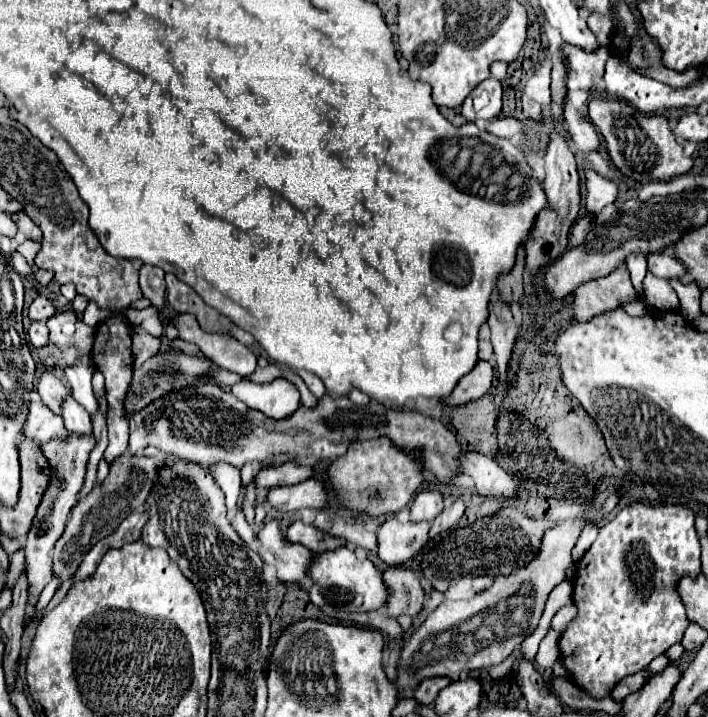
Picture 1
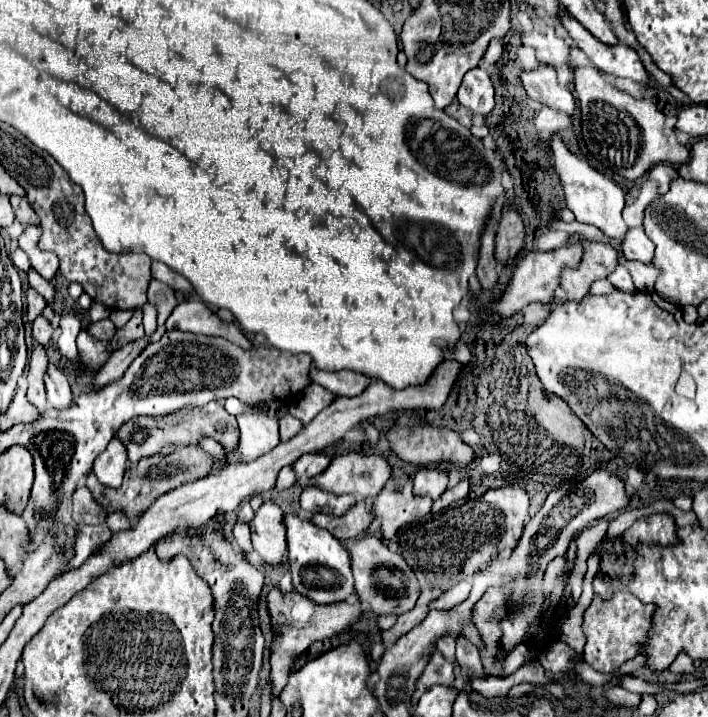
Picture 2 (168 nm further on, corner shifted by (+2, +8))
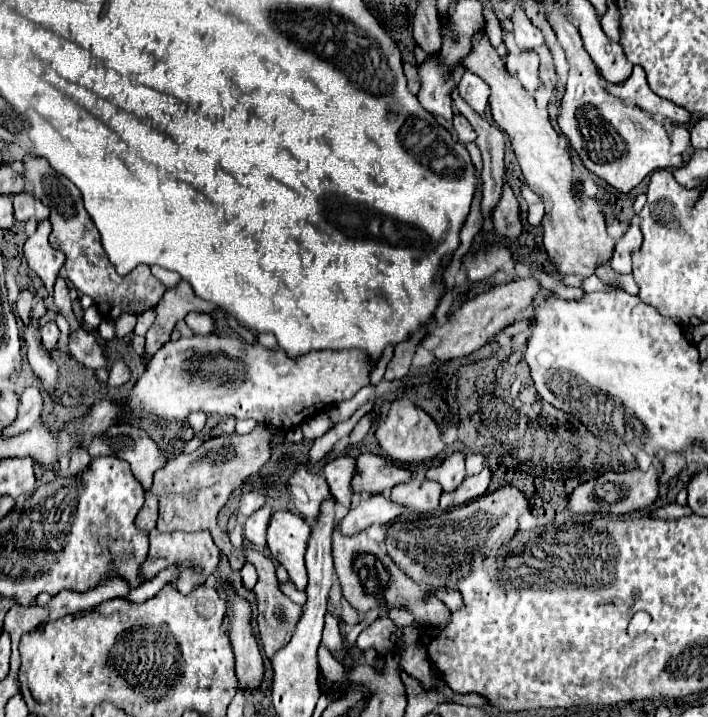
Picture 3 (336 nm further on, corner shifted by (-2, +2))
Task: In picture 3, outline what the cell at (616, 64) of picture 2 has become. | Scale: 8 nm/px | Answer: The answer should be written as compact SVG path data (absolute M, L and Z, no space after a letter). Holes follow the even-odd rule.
M634 66L632 74L628 76L628 82L620 82L620 86L612 86L612 82L604 82L604 78L600 78L600 82L602 82L602 86L606 86L606 90L612 96L622 98L628 104L640 106L646 112L662 114L678 124L684 124L690 120L690 112L686 112L684 108L676 106L674 102L670 102L666 98L658 98L658 94L654 94L650 90L642 66Z

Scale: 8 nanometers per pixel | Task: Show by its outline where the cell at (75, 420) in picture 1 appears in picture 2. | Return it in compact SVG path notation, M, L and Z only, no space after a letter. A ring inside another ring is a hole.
M48 362L46 374L44 374L44 384L46 384L48 402L54 408L68 408L68 404L72 404L70 384L68 384L66 376L52 362Z

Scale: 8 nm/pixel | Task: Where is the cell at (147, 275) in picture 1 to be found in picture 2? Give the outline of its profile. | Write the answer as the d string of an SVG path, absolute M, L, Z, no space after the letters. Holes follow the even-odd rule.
M152 280L148 288L148 300L158 306L158 322L166 322L172 310L178 306L176 292L158 280Z

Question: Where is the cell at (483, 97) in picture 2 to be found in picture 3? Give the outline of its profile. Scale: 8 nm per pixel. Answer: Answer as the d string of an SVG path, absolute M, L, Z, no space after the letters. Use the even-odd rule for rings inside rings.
M466 70L460 80L458 92L460 92L460 98L464 98L464 102L476 110L476 114L480 114L480 116L484 114L484 110L488 106L490 90L482 78L478 78L476 74Z

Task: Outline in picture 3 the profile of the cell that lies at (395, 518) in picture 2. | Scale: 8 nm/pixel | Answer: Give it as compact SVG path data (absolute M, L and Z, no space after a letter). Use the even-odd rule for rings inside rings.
M410 480L406 484L398 484L390 492L390 500L408 508L416 514L426 514L438 508L442 488L430 480Z

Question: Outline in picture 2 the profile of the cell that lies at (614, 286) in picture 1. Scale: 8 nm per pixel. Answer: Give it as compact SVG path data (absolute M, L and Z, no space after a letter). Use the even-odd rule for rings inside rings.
M572 234L566 244L572 240L576 240L584 248L584 254L576 268L562 270L560 286L566 290L568 300L582 300L594 280L606 278L618 266L618 252L610 244L586 240L580 234Z

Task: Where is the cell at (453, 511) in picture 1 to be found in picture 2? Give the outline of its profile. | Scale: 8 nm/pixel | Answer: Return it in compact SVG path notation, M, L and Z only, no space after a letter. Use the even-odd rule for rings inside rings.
M464 478L464 480L460 480L454 488L450 488L450 490L446 490L436 502L434 502L434 506L432 506L432 512L436 514L436 512L440 512L440 510L444 510L444 508L448 508L452 502L458 502L458 500L462 500L462 498L466 498L466 494L468 494L468 490L470 490L470 482L468 482L468 478Z

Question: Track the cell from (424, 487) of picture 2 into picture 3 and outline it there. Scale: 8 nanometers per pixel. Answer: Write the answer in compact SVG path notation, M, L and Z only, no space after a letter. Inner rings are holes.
M456 452L448 456L440 466L428 468L426 478L438 482L442 486L442 492L456 490L464 480L464 454Z

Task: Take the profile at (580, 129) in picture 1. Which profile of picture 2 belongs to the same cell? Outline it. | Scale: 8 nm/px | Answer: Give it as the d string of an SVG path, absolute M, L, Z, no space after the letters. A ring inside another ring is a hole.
M540 64L536 70L522 72L520 80L522 80L522 88L532 100L556 108L568 116L574 114L576 106L574 106L572 92L558 82L556 70L552 66Z

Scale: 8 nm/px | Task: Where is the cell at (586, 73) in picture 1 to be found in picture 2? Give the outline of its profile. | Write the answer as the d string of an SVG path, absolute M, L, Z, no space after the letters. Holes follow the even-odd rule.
M534 16L532 18L532 30L522 34L522 42L526 46L532 46L536 52L538 62L550 64L550 66L564 66L570 54L570 44L568 40L552 28L552 24L544 22L542 18Z

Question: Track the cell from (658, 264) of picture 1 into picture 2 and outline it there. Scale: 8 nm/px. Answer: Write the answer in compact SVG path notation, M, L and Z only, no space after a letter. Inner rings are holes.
M630 228L626 232L624 242L622 242L622 254L626 260L638 260L638 262L650 264L652 252L654 252L654 244L646 236L644 228Z

